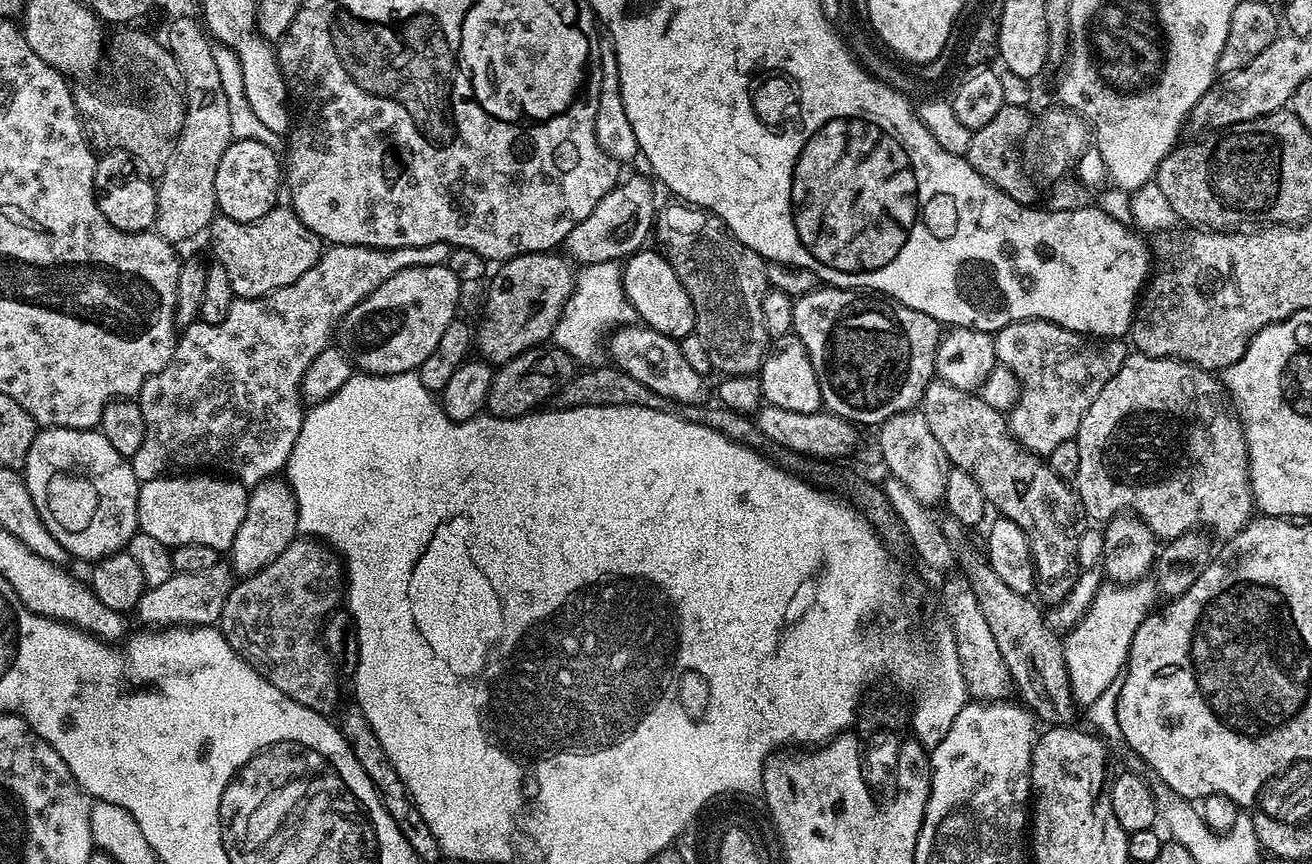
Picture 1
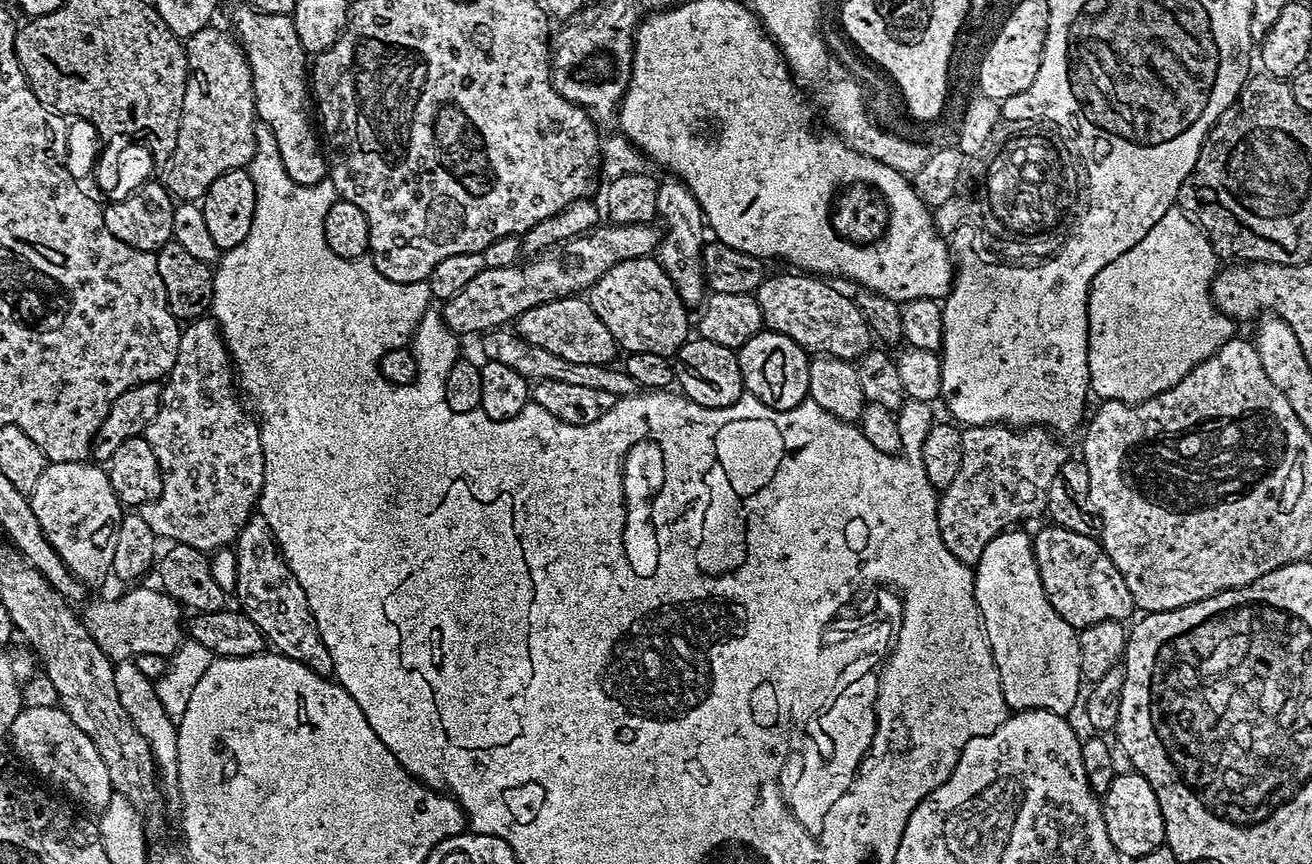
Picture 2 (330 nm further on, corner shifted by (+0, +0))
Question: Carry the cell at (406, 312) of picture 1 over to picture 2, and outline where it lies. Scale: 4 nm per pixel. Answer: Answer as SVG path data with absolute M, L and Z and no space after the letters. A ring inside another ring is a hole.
M608 222L591 234L574 236L551 250L541 251L535 258L529 259L532 260L529 264L521 263L510 268L484 268L482 274L478 274L478 278L474 278L474 282L462 290L462 294L454 294L454 298L443 301L446 326L450 326L450 330L457 334L487 334L503 329L507 320L508 323L514 322L534 306L560 300L564 296L587 293L598 282L598 278L602 278L606 270L618 266L618 262L652 256L659 249L662 239L661 229L656 227L655 223Z

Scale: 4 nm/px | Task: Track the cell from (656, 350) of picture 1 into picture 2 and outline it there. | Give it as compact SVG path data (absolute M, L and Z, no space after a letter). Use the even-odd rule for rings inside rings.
M579 295L564 296L526 310L526 314L514 321L514 331L527 344L550 350L550 354L558 354L558 358L566 358L566 362L611 365L618 355L614 334L606 330L602 318L598 318L587 299Z

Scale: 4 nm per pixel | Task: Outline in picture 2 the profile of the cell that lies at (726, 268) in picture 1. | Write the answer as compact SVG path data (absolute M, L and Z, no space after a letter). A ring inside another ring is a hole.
M675 178L665 179L658 190L657 217L668 223L668 232L663 233L658 249L658 259L666 274L674 282L685 308L696 310L706 299L704 278L704 245L706 243L706 221L700 203L684 183Z

